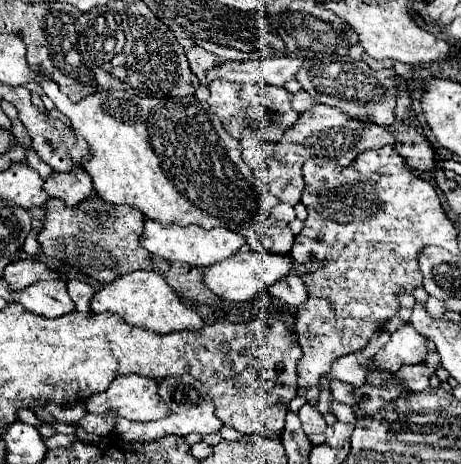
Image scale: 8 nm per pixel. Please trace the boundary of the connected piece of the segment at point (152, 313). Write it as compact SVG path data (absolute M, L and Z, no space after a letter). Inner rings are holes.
M132 271L116 281L104 285L92 299L92 311L94 313L116 313L126 323L144 327L154 333L172 333L172 331L200 331L202 319L196 311L184 307L178 299L178 295L170 289L170 285L162 279L162 275L154 271Z

